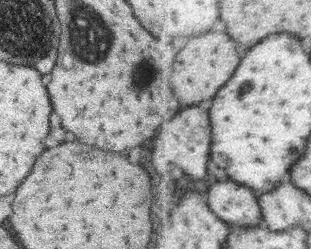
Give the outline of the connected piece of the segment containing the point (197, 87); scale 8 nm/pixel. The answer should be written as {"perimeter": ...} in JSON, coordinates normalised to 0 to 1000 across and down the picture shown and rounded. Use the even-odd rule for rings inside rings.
{"perimeter":[[[691,120],[659,145],[621,153],[569,233],[563,313],[556,313],[569,386],[601,426],[646,418],[659,402],[691,394],[711,369],[711,353],[756,305],[762,273],[775,265],[775,241],[781,241],[781,225],[768,209],[768,177],[730,129]]]}

